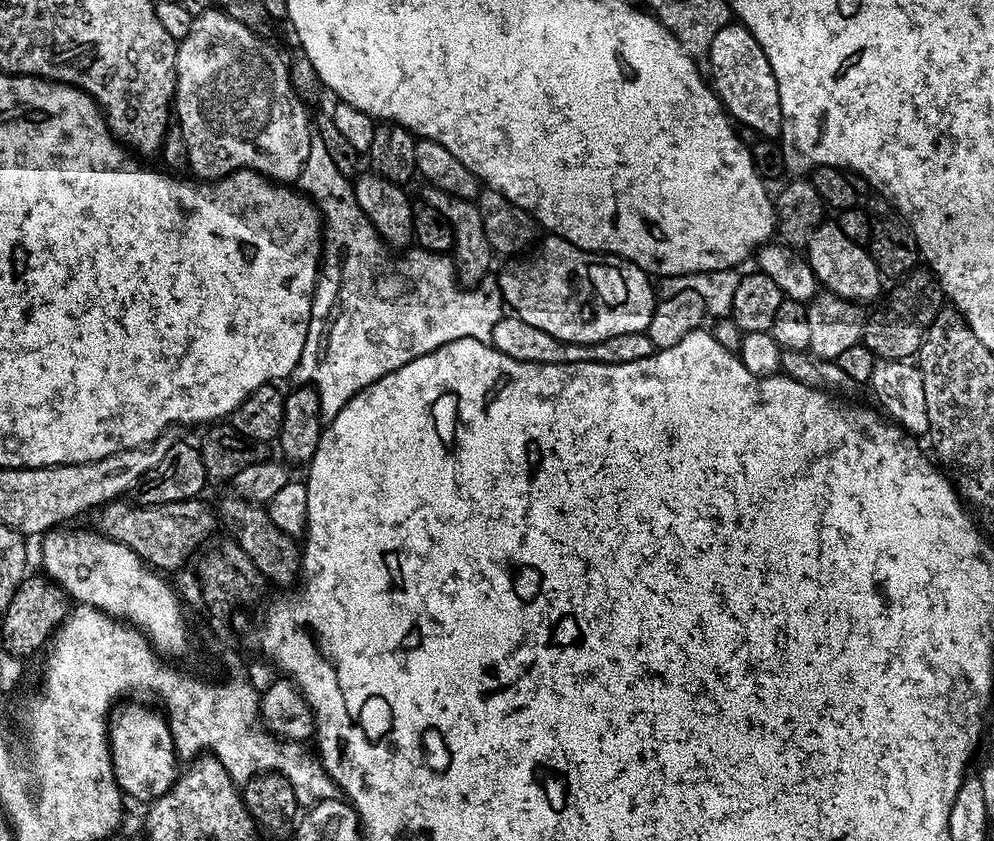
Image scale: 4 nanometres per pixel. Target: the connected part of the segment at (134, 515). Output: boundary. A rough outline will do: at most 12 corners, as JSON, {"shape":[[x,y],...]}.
{"shape":[[203,499],[113,500],[95,527],[169,574],[218,528]]}

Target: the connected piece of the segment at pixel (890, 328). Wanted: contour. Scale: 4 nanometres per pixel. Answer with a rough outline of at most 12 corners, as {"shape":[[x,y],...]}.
{"shape":[[917,267],[864,322],[877,359],[913,359],[942,307],[940,282]]}

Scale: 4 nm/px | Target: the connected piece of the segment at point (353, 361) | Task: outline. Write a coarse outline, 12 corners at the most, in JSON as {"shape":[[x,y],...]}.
{"shape":[[319,138],[322,217],[291,379],[335,418],[378,378],[506,314],[495,279],[391,251]]}

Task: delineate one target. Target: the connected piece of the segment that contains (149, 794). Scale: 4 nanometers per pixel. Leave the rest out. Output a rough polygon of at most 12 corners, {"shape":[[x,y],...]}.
{"shape":[[142,704],[108,721],[125,797],[151,802],[178,779],[168,721]]}

